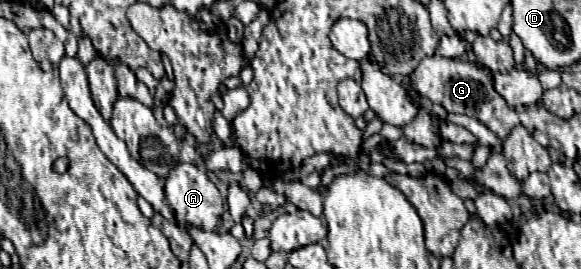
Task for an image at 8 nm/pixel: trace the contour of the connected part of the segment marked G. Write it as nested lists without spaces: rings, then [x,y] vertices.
[[[434,54],[430,58],[424,58],[420,66],[414,70],[412,86],[418,90],[420,96],[426,96],[432,102],[442,104],[446,112],[466,114],[470,118],[480,120],[500,140],[506,140],[508,132],[512,132],[512,128],[520,122],[520,112],[516,112],[516,108],[508,108],[508,102],[494,90],[492,72],[484,68],[482,64],[468,62],[462,58],[444,58],[440,54]]]

